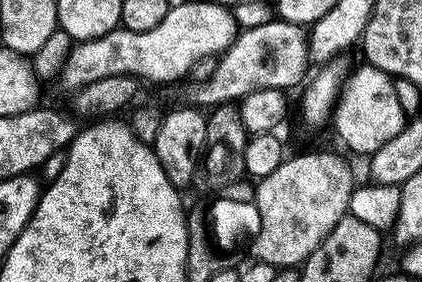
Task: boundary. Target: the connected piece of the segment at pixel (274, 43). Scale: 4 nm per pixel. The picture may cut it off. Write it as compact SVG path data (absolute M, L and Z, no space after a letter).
M276 18L268 22L268 26L239 31L233 44L221 53L212 78L197 89L197 103L213 106L238 102L249 92L261 88L291 90L298 83L303 83L302 75L306 72L306 63L309 65L311 60L308 32L303 25L288 24L285 20Z

